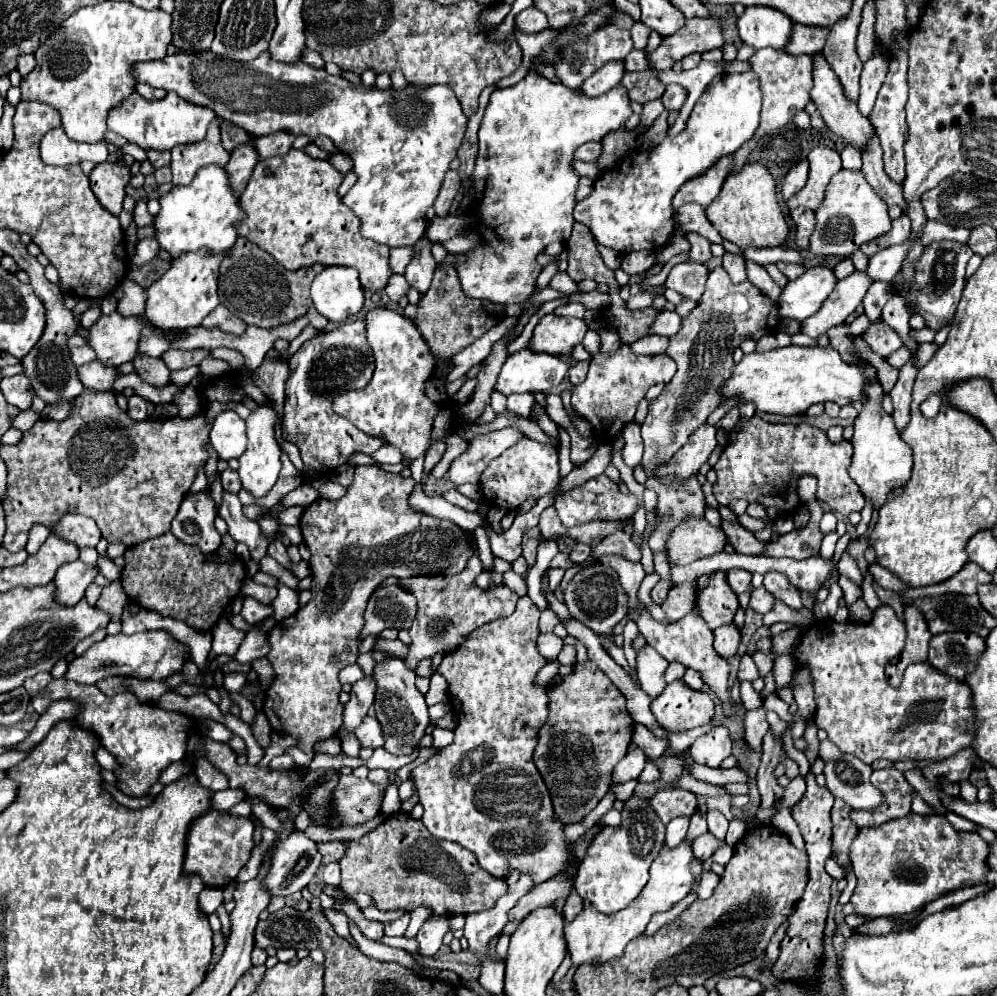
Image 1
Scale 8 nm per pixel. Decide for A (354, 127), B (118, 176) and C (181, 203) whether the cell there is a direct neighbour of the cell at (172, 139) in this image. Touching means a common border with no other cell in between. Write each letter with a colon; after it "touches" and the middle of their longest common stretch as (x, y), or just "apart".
A: touches (193, 103)
B: apart
C: apart

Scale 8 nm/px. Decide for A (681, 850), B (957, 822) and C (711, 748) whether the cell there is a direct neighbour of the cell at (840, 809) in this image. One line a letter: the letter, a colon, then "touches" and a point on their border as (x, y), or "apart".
A: apart
B: apart
C: apart

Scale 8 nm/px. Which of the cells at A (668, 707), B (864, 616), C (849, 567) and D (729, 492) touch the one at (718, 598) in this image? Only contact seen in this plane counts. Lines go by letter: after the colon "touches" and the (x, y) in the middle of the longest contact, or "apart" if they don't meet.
A: apart
B: apart
C: apart
D: apart

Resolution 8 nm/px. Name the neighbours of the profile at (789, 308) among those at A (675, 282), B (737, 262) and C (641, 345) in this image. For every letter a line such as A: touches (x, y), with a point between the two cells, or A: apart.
A: apart
B: apart
C: apart

